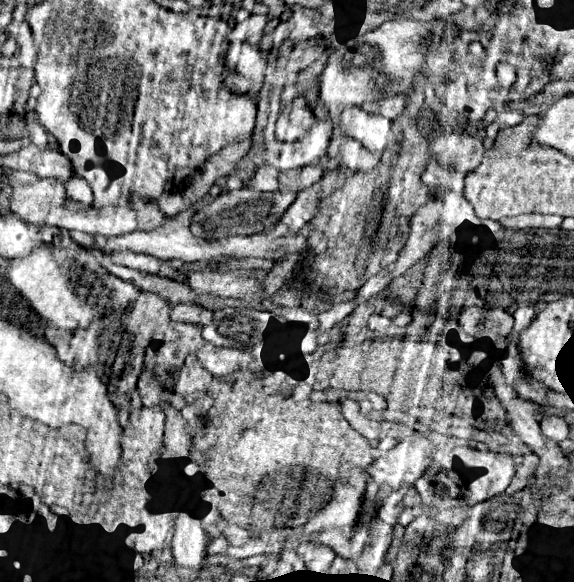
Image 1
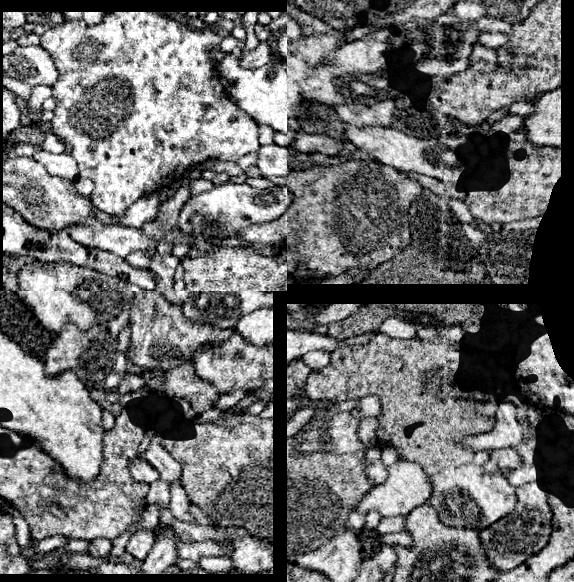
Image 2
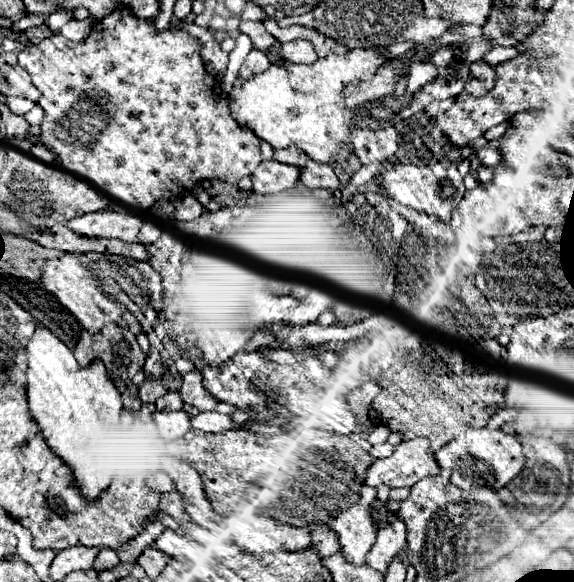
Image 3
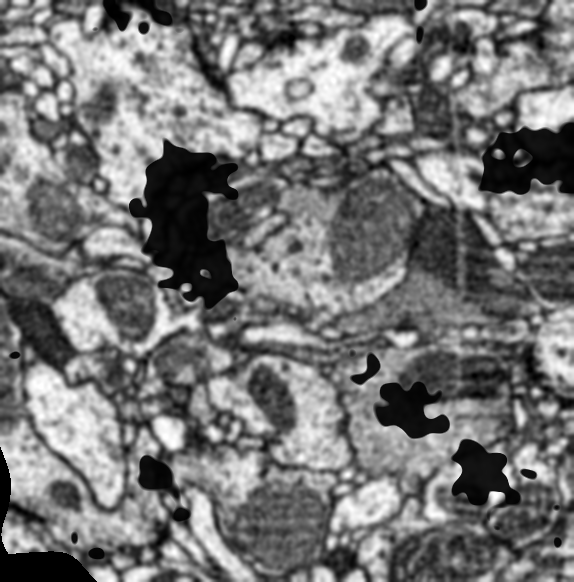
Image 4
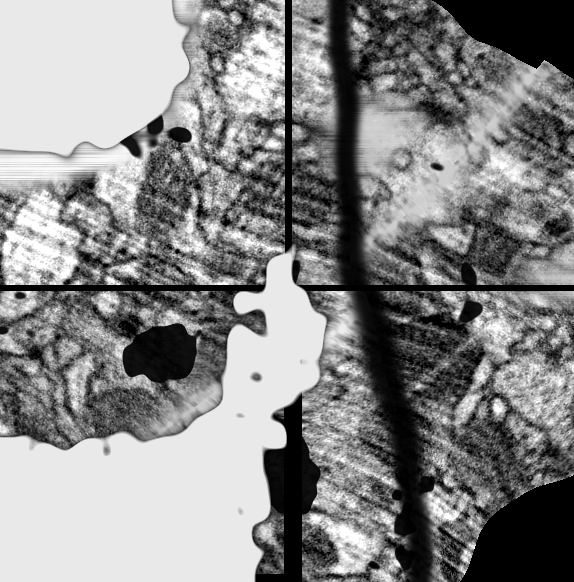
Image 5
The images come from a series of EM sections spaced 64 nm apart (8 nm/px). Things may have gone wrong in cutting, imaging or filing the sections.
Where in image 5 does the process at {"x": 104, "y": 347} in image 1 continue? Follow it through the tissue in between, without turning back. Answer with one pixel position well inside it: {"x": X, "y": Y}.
{"x": 103, "y": 241}

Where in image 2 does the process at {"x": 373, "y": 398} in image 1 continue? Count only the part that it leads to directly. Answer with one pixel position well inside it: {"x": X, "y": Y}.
{"x": 247, "y": 477}

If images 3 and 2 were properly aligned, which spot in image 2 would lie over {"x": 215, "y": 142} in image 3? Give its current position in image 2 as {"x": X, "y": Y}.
{"x": 214, "y": 129}

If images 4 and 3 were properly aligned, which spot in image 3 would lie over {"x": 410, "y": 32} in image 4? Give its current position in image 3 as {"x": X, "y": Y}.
{"x": 395, "y": 61}

